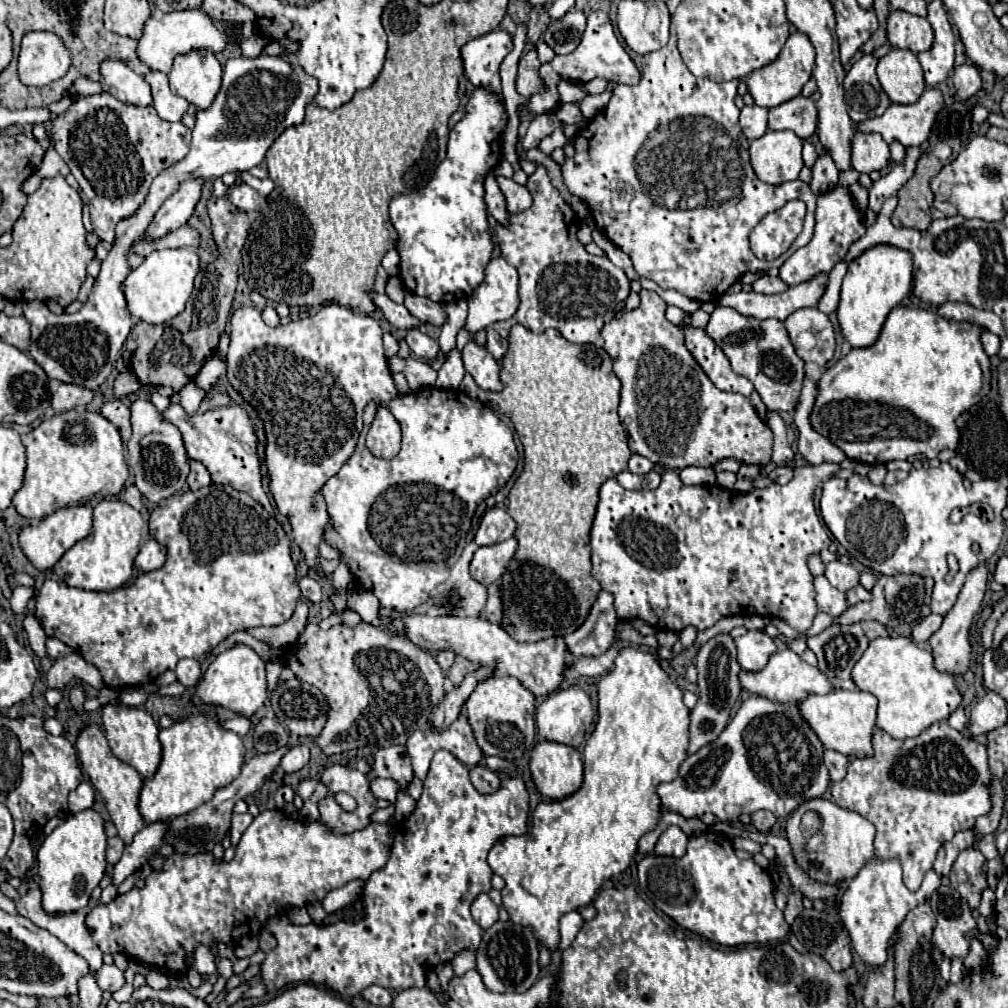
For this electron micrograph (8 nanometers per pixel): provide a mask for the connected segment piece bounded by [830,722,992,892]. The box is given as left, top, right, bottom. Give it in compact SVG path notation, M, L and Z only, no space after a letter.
M936 722L916 738L896 740L884 730L874 730L874 756L856 758L846 778L832 784L832 800L854 810L876 826L876 856L898 860L904 884L916 892L922 878L932 870L942 842L956 832L970 830L974 822L990 812L990 766L986 746L964 738L946 722Z

